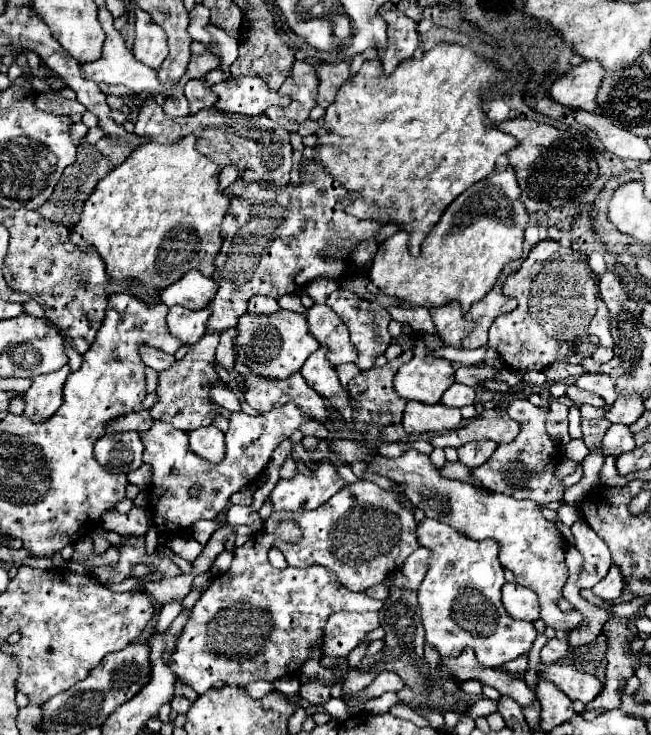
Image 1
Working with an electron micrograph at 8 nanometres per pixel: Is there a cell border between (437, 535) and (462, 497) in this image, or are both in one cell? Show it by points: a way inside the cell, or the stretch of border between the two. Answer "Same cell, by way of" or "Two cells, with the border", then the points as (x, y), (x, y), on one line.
Two cells, with the border (425, 517), (434, 518), (442, 522), (442, 525), (449, 525), (467, 538), (478, 541), (490, 540), (497, 542), (499, 545), (498, 559), (504, 569)

